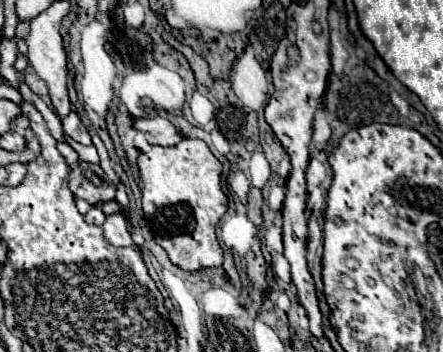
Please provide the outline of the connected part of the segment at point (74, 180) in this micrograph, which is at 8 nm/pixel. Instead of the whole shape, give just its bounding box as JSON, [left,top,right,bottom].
[69,162,115,204]

